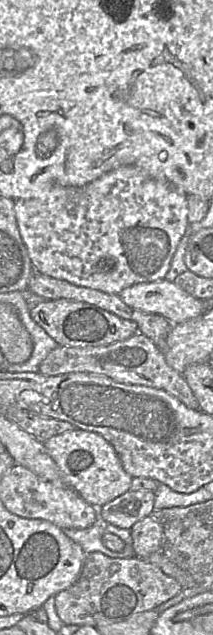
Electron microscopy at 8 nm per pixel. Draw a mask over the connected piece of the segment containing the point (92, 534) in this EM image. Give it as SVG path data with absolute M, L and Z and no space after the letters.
M98 517L95 522L87 528L66 529L63 531L71 540L79 544L86 554L100 552L112 558L125 559L135 557L132 543L126 544L123 551L112 551L105 547L102 538L105 533L110 533L105 531L108 525L110 524Z

